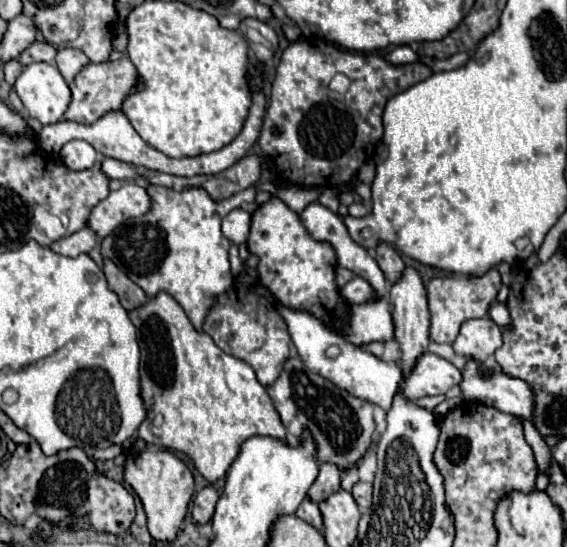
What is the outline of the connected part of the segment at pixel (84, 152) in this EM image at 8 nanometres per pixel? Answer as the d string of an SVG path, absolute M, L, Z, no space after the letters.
M70 140L62 146L60 156L70 170L88 170L98 162L98 152L84 140Z

